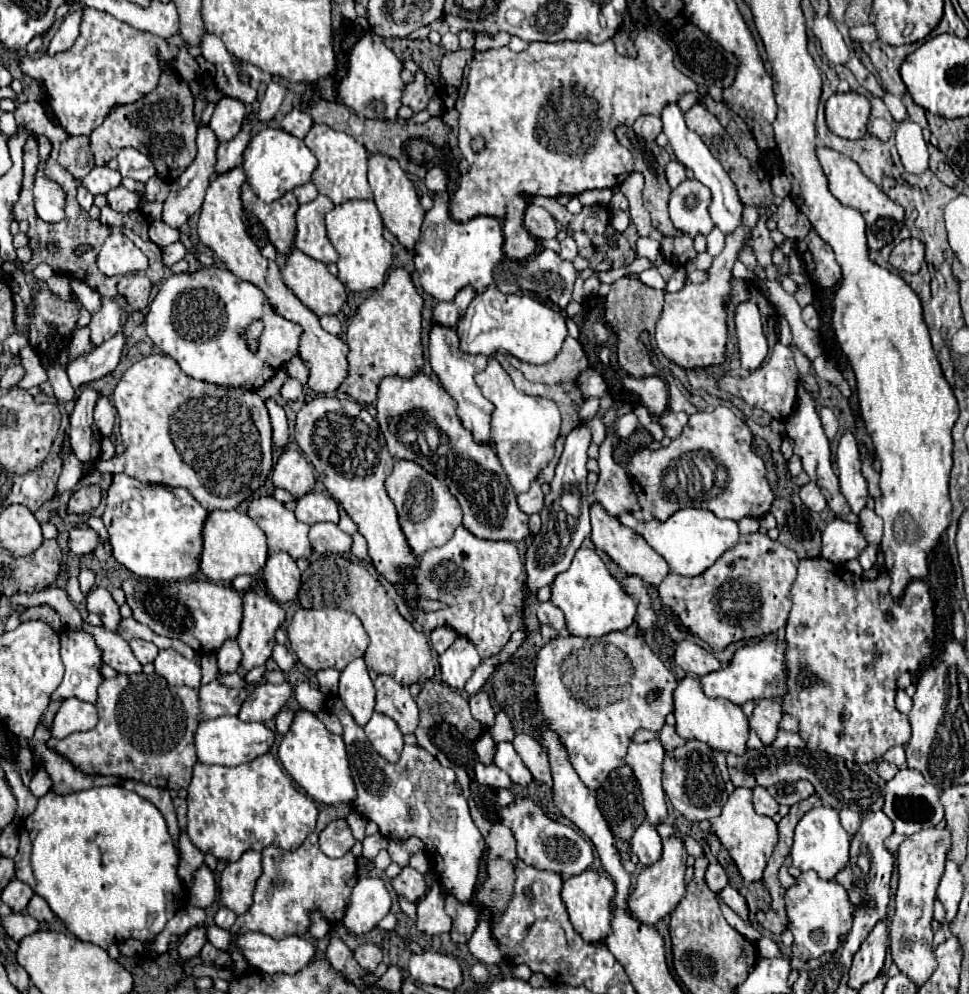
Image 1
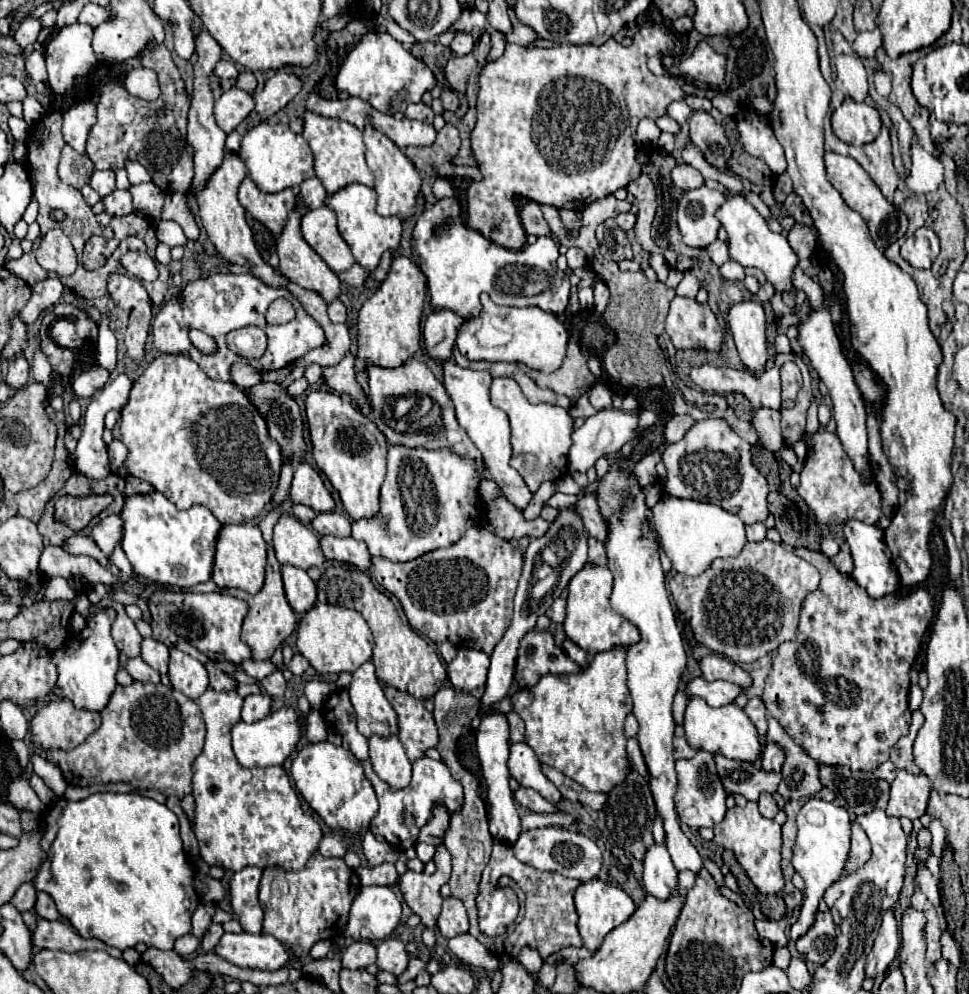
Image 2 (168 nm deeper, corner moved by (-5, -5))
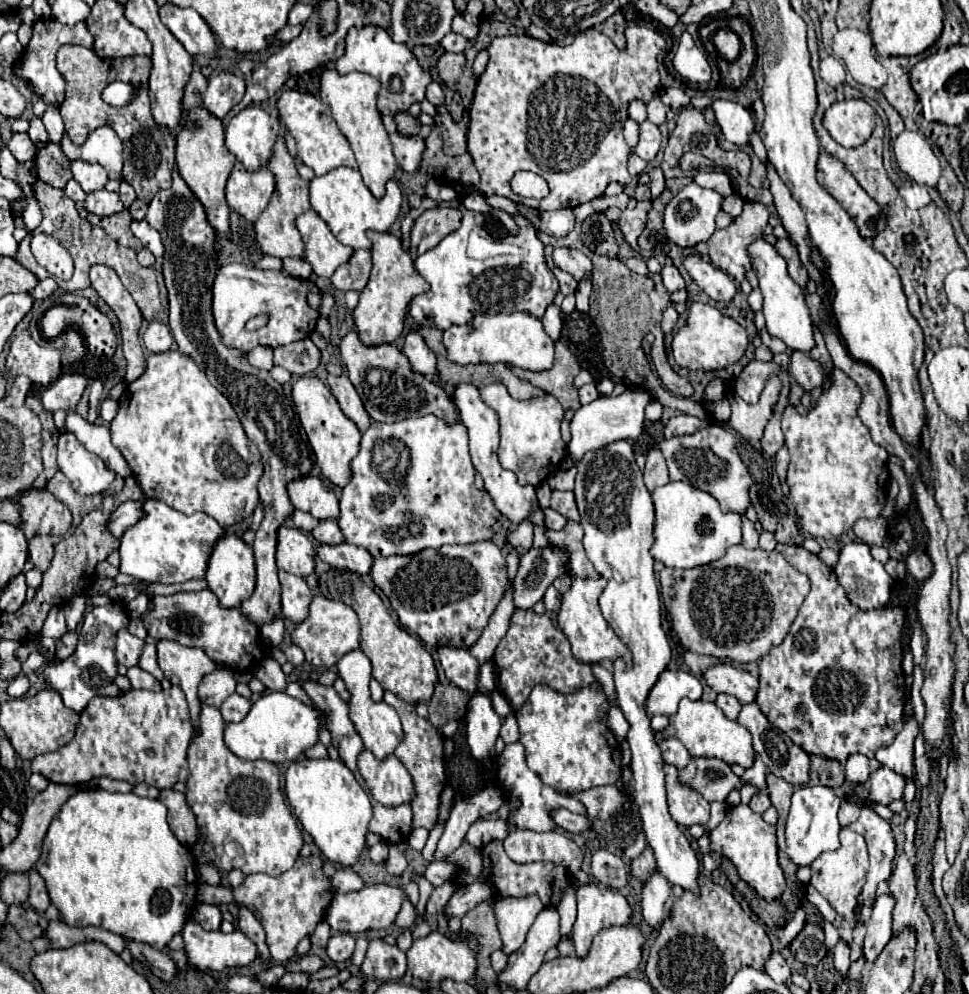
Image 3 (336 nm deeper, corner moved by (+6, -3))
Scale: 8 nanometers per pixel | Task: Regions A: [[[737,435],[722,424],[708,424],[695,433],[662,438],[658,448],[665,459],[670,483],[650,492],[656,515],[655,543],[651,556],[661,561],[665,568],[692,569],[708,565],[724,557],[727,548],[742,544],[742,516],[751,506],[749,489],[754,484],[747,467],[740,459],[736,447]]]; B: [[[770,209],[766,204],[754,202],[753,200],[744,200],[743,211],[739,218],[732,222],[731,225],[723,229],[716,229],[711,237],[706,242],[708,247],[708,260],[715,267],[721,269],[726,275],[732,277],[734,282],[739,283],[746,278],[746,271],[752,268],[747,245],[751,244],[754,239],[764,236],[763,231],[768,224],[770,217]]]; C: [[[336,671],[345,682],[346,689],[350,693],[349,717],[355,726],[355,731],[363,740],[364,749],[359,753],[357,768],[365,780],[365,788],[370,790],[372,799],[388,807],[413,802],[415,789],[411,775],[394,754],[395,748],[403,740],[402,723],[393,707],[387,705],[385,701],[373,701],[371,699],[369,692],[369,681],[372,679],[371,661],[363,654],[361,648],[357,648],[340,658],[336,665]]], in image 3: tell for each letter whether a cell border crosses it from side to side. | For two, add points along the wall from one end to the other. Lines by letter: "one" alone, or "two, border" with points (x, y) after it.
A: two, border (670, 482), (681, 480), (693, 484), (708, 492), (723, 513), (737, 512), (741, 516)
B: one
C: two, border (364, 748), (368, 748), (379, 758), (383, 758), (389, 753), (393, 754)

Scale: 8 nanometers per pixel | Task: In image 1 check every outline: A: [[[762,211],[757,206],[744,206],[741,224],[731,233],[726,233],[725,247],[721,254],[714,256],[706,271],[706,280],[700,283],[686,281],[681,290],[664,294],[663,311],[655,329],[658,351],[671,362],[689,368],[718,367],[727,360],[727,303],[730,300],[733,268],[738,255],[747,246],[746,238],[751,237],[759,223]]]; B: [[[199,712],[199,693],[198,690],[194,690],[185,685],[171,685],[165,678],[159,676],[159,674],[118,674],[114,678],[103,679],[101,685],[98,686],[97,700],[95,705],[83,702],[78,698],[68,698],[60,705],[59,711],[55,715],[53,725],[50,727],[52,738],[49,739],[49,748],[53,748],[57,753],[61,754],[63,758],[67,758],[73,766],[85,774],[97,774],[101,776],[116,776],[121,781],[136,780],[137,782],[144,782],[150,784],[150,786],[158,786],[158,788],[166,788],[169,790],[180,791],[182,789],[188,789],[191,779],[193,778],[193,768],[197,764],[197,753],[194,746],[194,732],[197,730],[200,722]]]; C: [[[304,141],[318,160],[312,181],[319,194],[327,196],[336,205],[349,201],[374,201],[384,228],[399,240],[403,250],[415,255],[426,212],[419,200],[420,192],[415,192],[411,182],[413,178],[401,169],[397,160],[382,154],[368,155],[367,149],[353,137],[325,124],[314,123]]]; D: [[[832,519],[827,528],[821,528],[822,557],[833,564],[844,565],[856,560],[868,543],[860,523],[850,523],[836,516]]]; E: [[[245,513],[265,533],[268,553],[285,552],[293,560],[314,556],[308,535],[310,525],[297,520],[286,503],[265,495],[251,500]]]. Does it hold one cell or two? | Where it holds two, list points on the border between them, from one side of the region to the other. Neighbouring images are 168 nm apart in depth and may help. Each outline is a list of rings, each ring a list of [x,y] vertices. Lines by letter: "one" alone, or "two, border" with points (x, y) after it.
A: one
B: two, border (95, 705), (97, 722), (93, 727), (85, 731), (74, 731), (60, 738), (52, 738)
C: two, border (368, 155), (367, 180), (374, 200)
D: one
E: one

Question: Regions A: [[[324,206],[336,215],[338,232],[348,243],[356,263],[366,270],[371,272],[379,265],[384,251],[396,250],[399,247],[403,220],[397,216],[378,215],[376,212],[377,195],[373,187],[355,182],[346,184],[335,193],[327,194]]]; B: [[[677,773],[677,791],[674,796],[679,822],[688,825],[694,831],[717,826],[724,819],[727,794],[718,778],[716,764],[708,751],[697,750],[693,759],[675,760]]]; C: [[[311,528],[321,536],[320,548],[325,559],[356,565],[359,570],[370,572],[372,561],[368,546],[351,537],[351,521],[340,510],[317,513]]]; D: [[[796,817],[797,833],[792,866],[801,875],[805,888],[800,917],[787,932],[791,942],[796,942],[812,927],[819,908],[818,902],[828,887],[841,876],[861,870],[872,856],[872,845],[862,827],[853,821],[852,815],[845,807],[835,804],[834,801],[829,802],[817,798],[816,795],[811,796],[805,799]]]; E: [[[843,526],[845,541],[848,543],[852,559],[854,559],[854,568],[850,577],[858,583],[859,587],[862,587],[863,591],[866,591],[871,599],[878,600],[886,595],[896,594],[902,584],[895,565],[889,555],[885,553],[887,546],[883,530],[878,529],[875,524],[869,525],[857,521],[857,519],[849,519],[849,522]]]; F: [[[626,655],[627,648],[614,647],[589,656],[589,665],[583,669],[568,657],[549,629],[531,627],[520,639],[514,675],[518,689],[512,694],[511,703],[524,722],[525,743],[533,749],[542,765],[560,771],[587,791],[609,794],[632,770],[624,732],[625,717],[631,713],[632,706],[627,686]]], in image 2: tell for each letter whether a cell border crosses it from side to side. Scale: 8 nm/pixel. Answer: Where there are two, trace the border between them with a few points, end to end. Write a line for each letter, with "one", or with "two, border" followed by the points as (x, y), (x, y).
A: one
B: one
C: two, border (321, 536), (323, 534), (331, 534), (338, 537), (350, 536)
D: two, border (852, 820), (850, 846), (842, 867), (843, 874)
E: one
F: two, border (581, 669), (570, 674), (546, 674), (532, 686), (518, 689)

